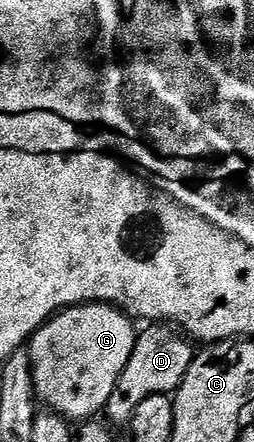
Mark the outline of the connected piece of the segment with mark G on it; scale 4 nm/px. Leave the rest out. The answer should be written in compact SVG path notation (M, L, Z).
M104 303L75 305L50 317L27 345L38 402L46 410L53 410L73 423L85 423L96 418L96 413L108 406L119 383L119 375L123 375L123 367L127 367L127 359L131 359L131 351L135 351L139 329L133 325L136 325L134 318L124 309Z

